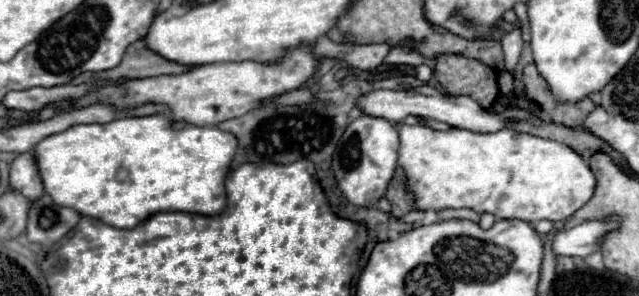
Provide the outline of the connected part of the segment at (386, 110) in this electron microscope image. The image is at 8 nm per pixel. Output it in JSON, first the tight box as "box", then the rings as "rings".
{"box":[355,84,529,132],"rings":[[[423,84],[419,88],[411,88],[411,90],[373,90],[373,92],[361,94],[355,104],[363,114],[375,116],[375,118],[385,118],[389,122],[401,122],[401,120],[405,120],[405,116],[413,114],[413,116],[429,116],[429,118],[447,122],[449,126],[465,128],[471,132],[497,132],[507,126],[507,118],[523,120],[529,116],[525,110],[509,112],[503,116],[491,114],[485,108],[481,108],[479,104],[475,104],[475,100],[471,100],[469,96],[449,96],[449,94],[443,94],[427,84]]]}

